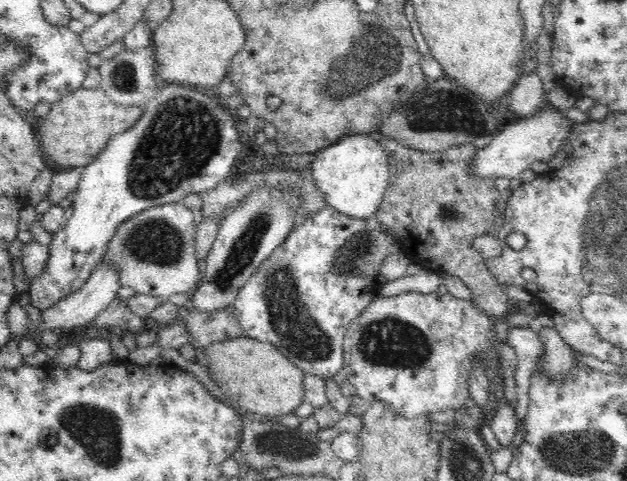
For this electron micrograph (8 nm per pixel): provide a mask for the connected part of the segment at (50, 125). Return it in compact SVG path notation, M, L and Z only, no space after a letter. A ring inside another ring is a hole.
M81 86L51 105L37 132L41 151L62 167L88 165L114 135L131 129L142 113L141 106L115 104L101 87L86 89Z

